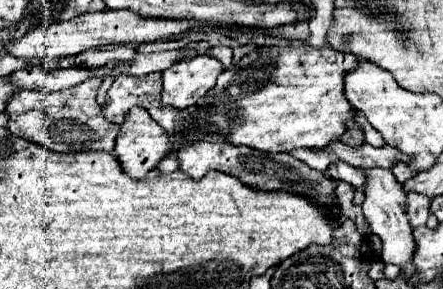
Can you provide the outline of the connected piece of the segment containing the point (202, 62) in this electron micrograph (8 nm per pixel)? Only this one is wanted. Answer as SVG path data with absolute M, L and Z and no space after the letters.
M201 55L187 63L177 63L163 73L163 105L187 109L197 103L209 89L213 89L217 75L223 71L221 61Z

